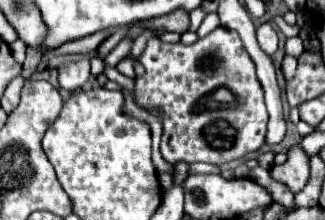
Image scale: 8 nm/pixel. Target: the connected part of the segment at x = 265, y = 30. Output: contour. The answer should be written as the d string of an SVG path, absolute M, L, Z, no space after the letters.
M261 24L257 28L257 40L265 54L271 56L277 50L277 32L271 28L271 24Z

